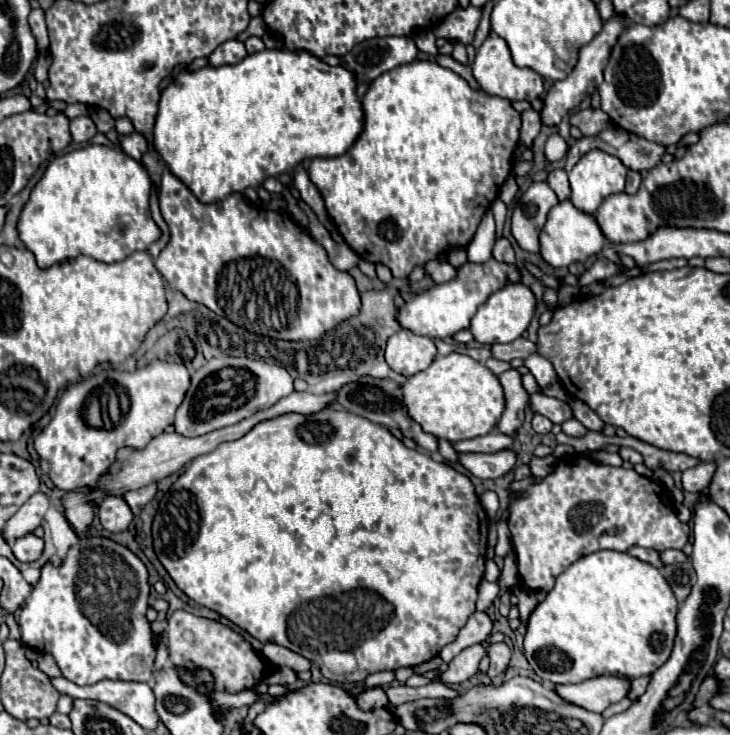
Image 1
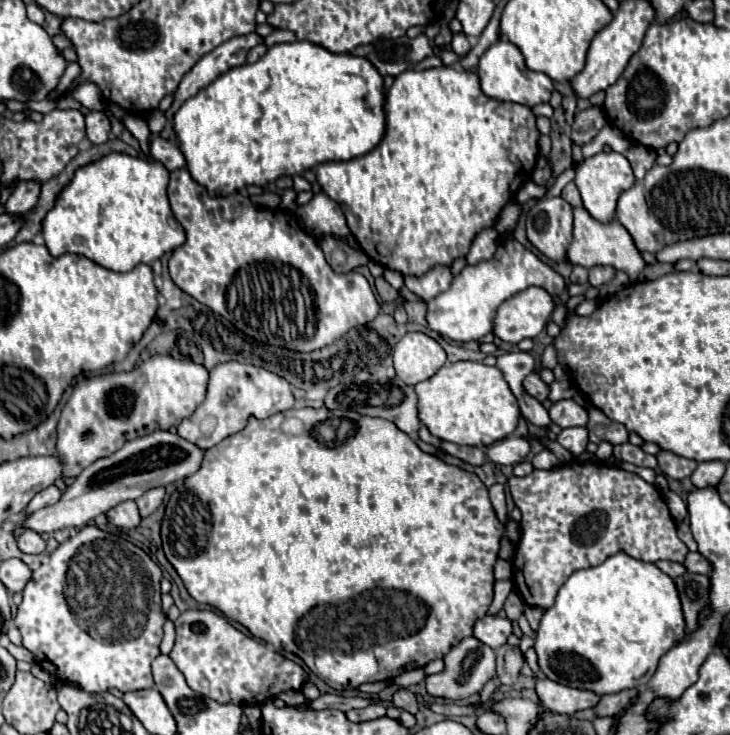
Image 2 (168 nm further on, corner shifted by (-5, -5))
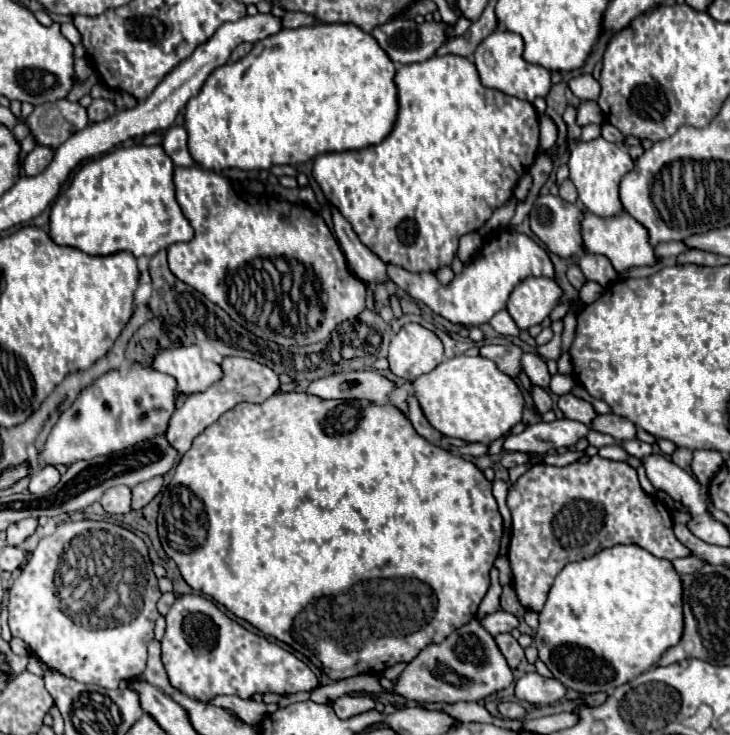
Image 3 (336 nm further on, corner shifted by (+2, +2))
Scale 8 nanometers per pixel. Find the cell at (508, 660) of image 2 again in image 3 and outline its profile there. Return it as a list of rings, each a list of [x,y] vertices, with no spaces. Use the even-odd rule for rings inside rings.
[[[500,633],[494,639],[496,639],[502,655],[506,657],[508,665],[512,665],[512,669],[516,669],[518,663],[522,661],[522,657],[524,657],[524,649],[518,645],[518,641],[510,633]]]

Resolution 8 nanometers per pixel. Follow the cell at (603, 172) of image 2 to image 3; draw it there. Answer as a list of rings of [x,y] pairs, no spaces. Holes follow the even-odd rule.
[[[602,137],[588,141],[588,143],[580,141],[570,153],[568,167],[570,167],[570,181],[578,189],[578,199],[584,203],[584,207],[590,213],[600,215],[600,217],[612,217],[622,211],[618,185],[620,185],[620,179],[628,171],[634,169],[634,161],[630,159],[630,155],[622,147],[618,147],[616,143],[610,143]]]

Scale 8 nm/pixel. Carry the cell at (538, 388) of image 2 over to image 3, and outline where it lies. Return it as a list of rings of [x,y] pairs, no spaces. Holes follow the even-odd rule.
[[[524,353],[522,355],[522,367],[524,367],[528,379],[534,385],[540,385],[540,387],[548,389],[548,385],[550,385],[550,373],[548,373],[546,361],[542,357],[536,357],[536,353]]]

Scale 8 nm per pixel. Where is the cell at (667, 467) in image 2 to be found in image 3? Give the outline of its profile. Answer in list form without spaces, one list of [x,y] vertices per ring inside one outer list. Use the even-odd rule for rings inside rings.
[[[680,447],[680,449],[676,449],[676,451],[672,453],[672,461],[674,461],[678,467],[688,469],[688,467],[690,467],[690,463],[692,463],[692,451],[690,451],[690,449]]]

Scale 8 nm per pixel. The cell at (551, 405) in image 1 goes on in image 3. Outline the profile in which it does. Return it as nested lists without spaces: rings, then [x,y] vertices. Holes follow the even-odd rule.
[[[568,393],[568,395],[562,395],[560,401],[558,401],[558,407],[562,409],[562,413],[568,417],[568,419],[574,419],[574,421],[580,421],[584,425],[592,425],[594,417],[598,415],[592,407],[592,403]]]

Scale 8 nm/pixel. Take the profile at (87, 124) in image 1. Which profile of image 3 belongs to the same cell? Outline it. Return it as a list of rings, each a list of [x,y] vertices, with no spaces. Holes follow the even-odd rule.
[[[94,99],[92,105],[88,107],[88,117],[92,123],[104,121],[116,113],[116,105],[110,99]]]

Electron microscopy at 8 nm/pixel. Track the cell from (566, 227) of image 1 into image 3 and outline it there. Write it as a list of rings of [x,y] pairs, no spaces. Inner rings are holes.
[[[584,211],[582,237],[584,237],[586,251],[606,255],[618,273],[626,271],[630,267],[644,267],[644,265],[652,267],[658,263],[654,245],[650,243],[648,229],[642,223],[638,223],[634,217],[630,217],[626,211],[622,211],[616,217],[598,217],[590,211]]]

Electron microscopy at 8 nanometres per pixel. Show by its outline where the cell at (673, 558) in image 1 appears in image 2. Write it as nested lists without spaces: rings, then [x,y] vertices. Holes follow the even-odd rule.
[[[689,552],[683,560],[683,566],[689,572],[697,572],[697,574],[709,574],[711,572],[711,564],[707,564],[707,560],[703,560],[703,556],[699,552]]]

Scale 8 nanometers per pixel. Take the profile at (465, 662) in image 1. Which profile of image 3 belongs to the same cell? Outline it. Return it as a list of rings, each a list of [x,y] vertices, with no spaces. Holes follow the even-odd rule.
[[[472,619],[440,645],[428,645],[422,649],[400,673],[390,693],[416,703],[482,701],[488,695],[506,689],[512,681],[514,673],[500,653],[494,637],[480,625],[478,619]]]

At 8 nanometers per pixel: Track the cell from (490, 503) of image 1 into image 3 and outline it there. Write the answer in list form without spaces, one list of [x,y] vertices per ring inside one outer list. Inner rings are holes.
[[[600,455],[592,457],[588,463],[570,463],[566,467],[538,463],[536,467],[520,475],[514,485],[510,485],[506,505],[512,513],[512,539],[508,551],[508,561],[514,573],[512,587],[518,595],[520,605],[528,611],[542,611],[554,577],[568,563],[588,559],[606,547],[638,545],[652,555],[670,561],[690,555],[690,549],[682,545],[672,531],[670,509],[656,497],[650,497],[642,491],[636,469],[632,469],[628,463],[610,461]]]

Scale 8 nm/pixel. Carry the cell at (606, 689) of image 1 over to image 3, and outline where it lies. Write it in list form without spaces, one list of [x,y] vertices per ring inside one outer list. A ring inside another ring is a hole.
[[[536,671],[524,673],[516,681],[514,697],[518,701],[528,701],[532,705],[550,705],[566,695],[566,687],[556,679],[546,679]]]

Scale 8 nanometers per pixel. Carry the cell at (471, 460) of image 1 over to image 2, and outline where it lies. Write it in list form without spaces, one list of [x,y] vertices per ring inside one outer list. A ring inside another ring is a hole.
[[[441,442],[441,450],[445,450],[451,456],[461,458],[463,462],[467,462],[471,466],[483,466],[487,462],[485,452],[475,446],[459,446],[459,444],[451,444],[451,442]]]

